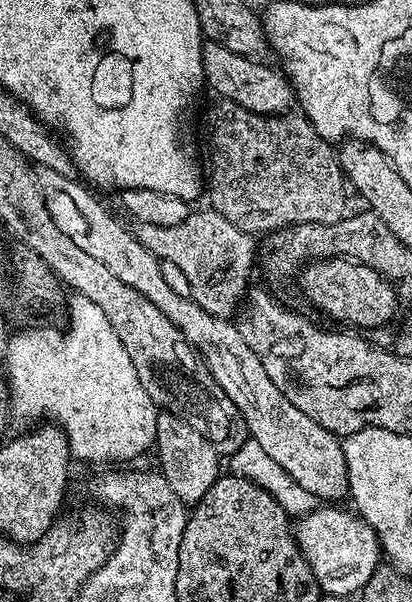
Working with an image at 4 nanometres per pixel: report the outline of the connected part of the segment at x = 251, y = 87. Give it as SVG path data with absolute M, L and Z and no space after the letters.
M204 41L202 48L204 81L213 88L222 99L231 100L242 108L263 115L282 115L294 105L294 87L280 72L263 65L263 62L251 60L247 56L234 54L220 43Z

